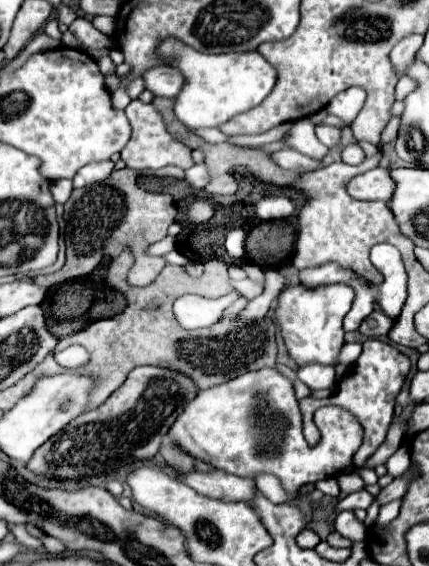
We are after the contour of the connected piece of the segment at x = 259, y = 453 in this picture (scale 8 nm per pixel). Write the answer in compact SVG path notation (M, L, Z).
M260 369L244 373L218 387L200 391L174 421L174 425L168 431L168 439L174 445L178 445L182 453L194 459L202 459L210 463L214 469L232 473L236 477L254 479L260 473L270 473L278 477L284 491L290 497L294 497L298 493L298 487L306 483L316 483L320 479L328 479L336 475L340 469L352 465L352 455L362 443L362 427L354 416L346 412L346 425L342 425L342 429L330 429L327 434L321 436L318 447L308 447L302 435L302 415L298 409L298 401L294 397L292 383L276 369Z

